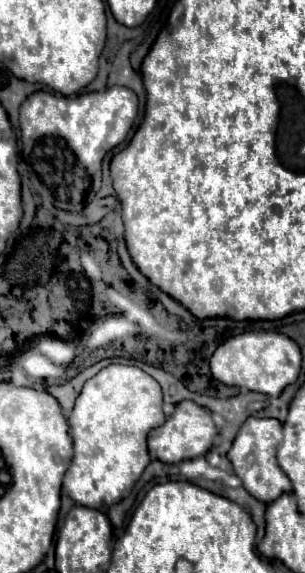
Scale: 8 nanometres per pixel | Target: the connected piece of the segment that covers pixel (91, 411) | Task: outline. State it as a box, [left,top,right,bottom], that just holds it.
[63,364,164,512]

